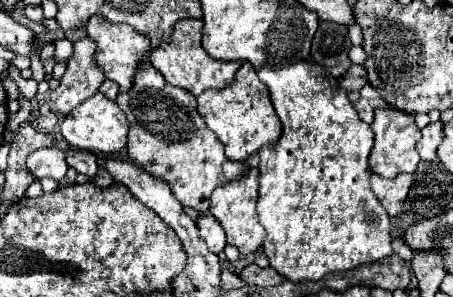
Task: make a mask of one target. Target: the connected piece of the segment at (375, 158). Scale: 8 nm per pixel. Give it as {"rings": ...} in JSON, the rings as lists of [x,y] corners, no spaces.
{"rings":[[[377,109],[371,129],[375,133],[375,143],[369,155],[371,171],[387,179],[397,177],[399,173],[415,173],[419,163],[419,153],[415,149],[415,143],[421,139],[421,129],[415,125],[415,117],[399,109]]]}

